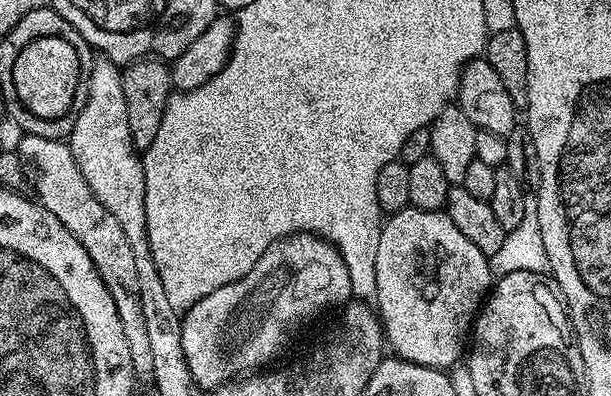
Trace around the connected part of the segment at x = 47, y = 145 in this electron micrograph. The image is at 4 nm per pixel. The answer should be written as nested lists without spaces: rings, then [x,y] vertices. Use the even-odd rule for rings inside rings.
[[[23,134],[16,145],[16,151],[29,166],[34,166],[38,174],[38,195],[41,205],[64,225],[84,245],[88,257],[92,257],[98,275],[104,281],[112,301],[116,301],[116,313],[120,317],[120,326],[124,328],[124,338],[128,341],[128,353],[132,353],[132,365],[139,380],[149,380],[153,376],[152,348],[148,342],[148,332],[144,321],[144,312],[140,306],[140,281],[136,278],[136,257],[132,257],[132,245],[124,237],[124,229],[116,222],[116,217],[96,201],[76,157],[72,157],[69,142],[48,137],[36,137]]]

